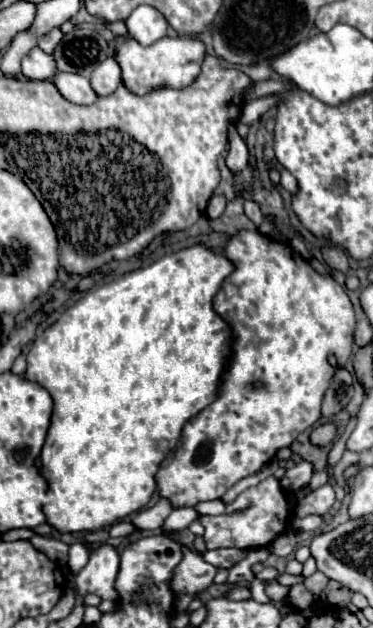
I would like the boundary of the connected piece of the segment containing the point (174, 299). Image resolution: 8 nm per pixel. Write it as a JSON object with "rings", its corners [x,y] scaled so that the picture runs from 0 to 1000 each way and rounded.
{"rings":[[[520,390],[509,396],[434,409],[429,416],[418,416],[418,419],[408,419],[386,428],[338,435],[316,447],[273,454],[268,460],[236,463],[204,486],[177,492],[145,518],[134,518],[102,540],[91,540],[91,546],[86,546],[86,553],[70,565],[75,584],[70,584],[64,600],[75,607],[113,613],[145,639],[134,683],[129,683],[123,705],[118,705],[113,721],[107,721],[107,734],[113,734],[107,756],[129,769],[123,795],[113,801],[113,817],[123,820],[123,833],[139,836],[150,846],[161,846],[161,849],[263,846],[263,842],[295,839],[295,836],[327,830],[332,823],[375,814],[402,798],[408,785],[418,782],[413,756],[424,750],[424,740],[472,712],[483,689],[488,689],[488,680],[520,661],[531,661],[531,654],[542,654],[547,648],[558,648],[579,635],[584,604],[590,604],[590,594],[601,591],[606,568],[617,562],[617,533],[622,530],[617,530],[617,521],[568,492],[568,473],[579,470],[595,447],[617,435],[622,435],[622,419],[606,409],[590,409],[590,406],[579,406],[574,400],[563,400],[542,390]]]}

